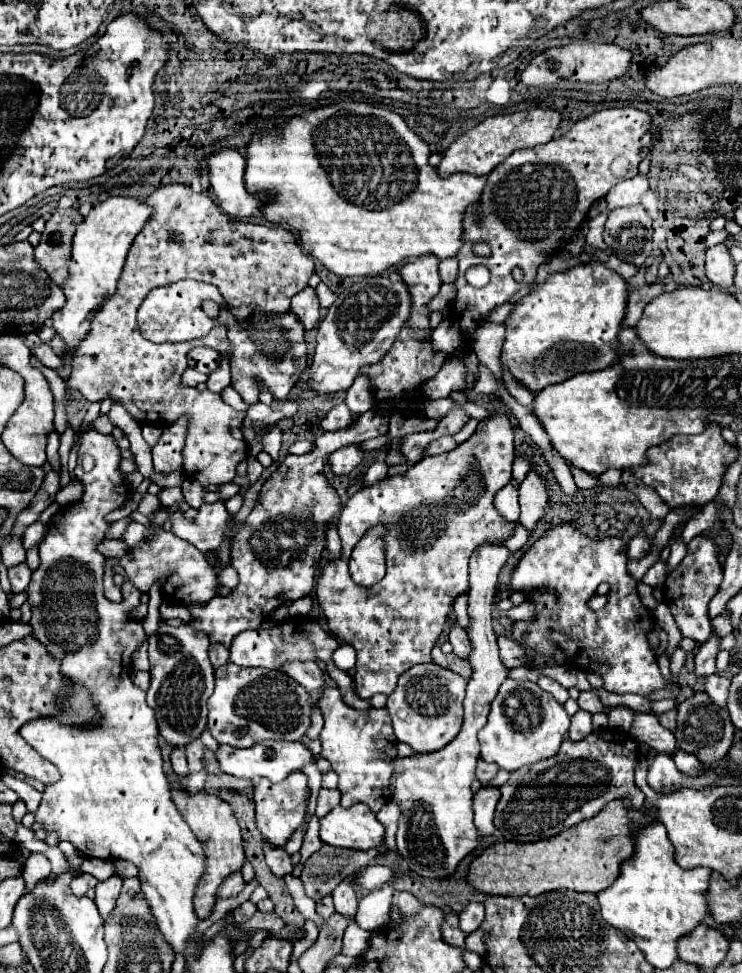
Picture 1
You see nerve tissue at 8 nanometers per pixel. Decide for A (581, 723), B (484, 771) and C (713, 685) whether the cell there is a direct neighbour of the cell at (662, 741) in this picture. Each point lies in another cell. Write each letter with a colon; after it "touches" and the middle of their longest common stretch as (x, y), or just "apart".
A: apart
B: apart
C: apart

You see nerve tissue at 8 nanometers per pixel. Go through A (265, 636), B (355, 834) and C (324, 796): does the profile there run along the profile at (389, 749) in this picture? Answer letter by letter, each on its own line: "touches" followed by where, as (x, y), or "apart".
A: touches (350, 706)
B: touches (359, 802)
C: touches (340, 794)

